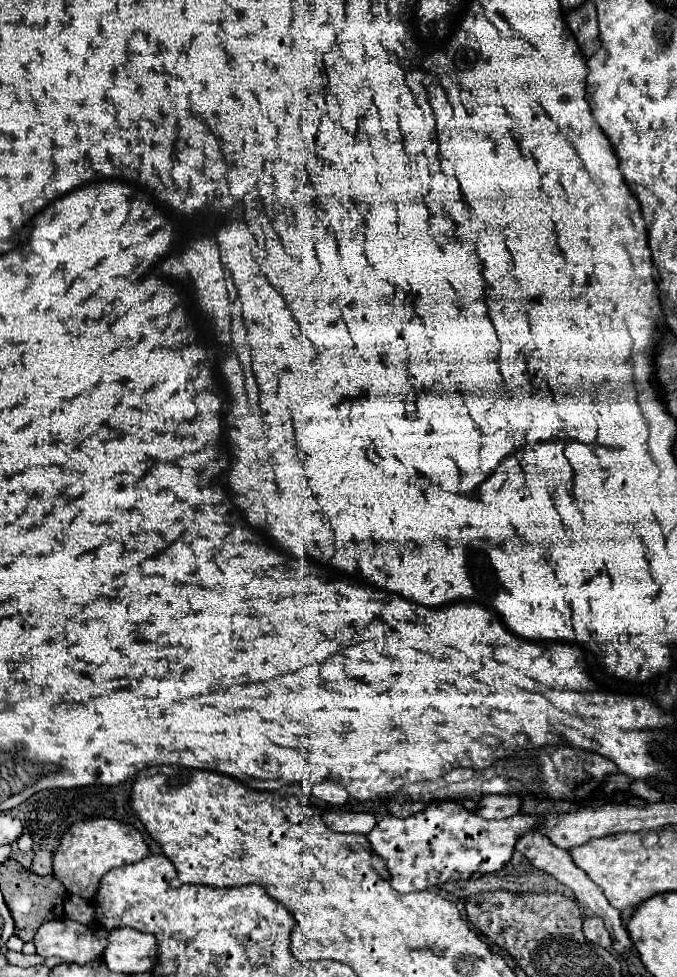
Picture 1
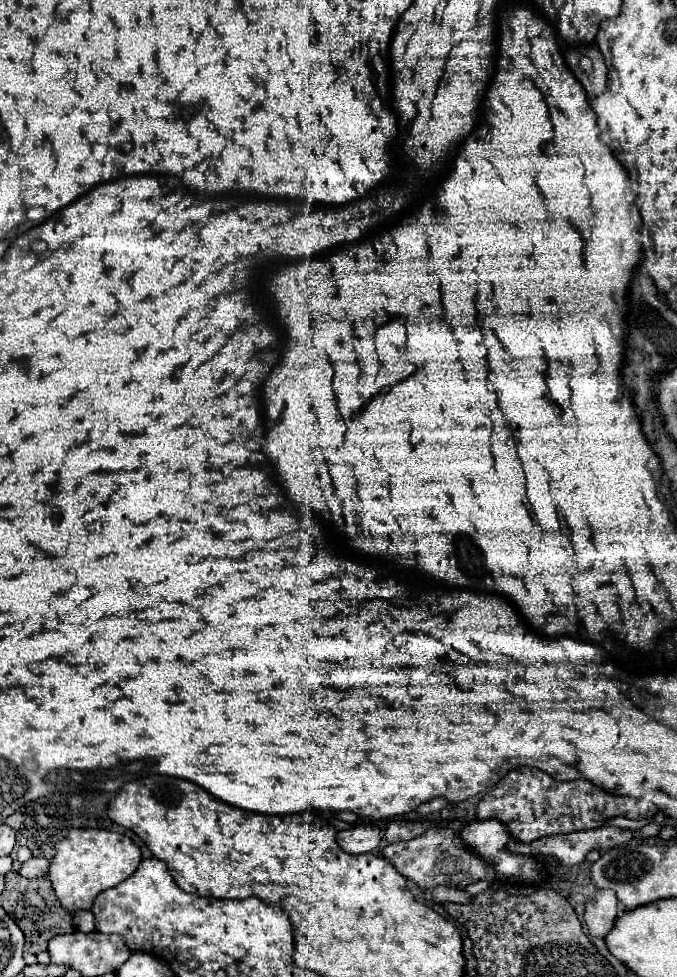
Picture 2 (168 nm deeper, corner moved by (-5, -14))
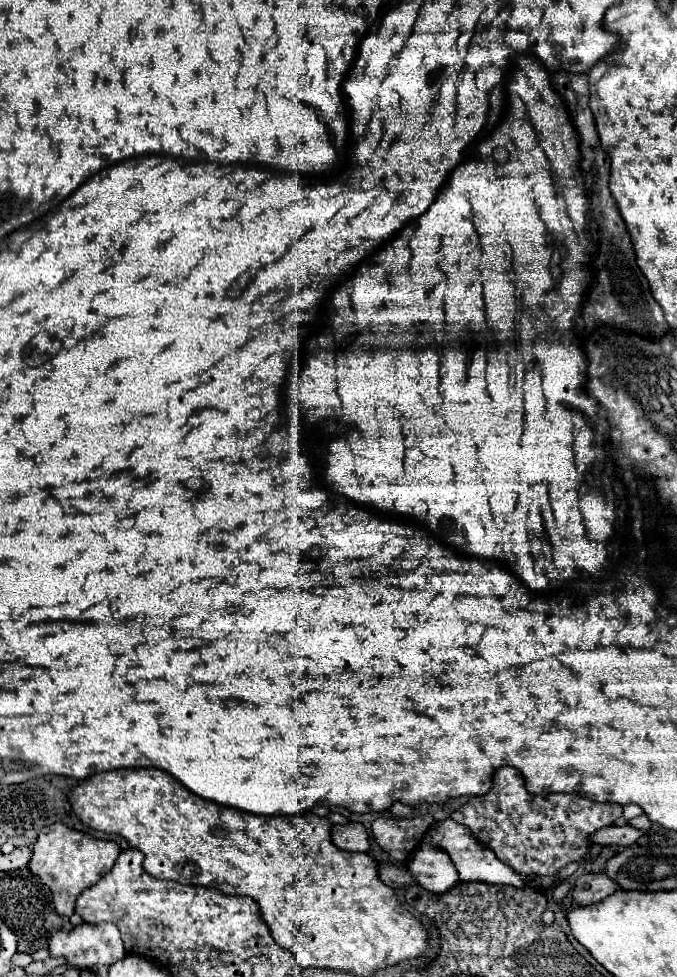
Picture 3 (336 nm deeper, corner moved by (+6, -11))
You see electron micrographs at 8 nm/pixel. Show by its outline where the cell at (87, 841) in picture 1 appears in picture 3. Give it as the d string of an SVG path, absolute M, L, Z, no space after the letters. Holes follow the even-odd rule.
M58 822L58 824L50 824L40 830L34 842L34 850L32 850L28 868L52 890L56 912L62 916L72 916L76 898L86 888L94 886L114 866L118 854L120 854L120 846L116 842L92 838L88 834L76 832L68 828L66 824Z

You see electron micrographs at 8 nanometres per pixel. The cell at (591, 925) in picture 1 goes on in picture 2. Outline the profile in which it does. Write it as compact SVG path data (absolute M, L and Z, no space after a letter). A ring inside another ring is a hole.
M597 891L585 905L585 923L591 937L605 939L619 915L619 901L613 891Z

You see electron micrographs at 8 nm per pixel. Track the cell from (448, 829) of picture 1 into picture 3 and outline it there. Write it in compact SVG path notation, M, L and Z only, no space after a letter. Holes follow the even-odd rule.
M628 824L626 826L608 826L608 828L602 828L600 832L594 832L592 842L600 844L600 846L632 846L644 834L650 834L650 832L642 832Z

